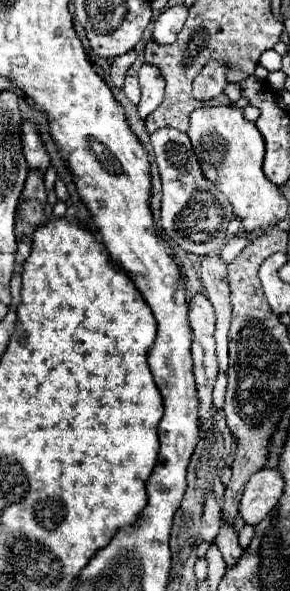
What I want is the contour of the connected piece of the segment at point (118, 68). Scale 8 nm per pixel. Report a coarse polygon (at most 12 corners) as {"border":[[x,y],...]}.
{"border":[[135,49],[113,59],[111,81],[123,87],[127,69],[135,63]]}

